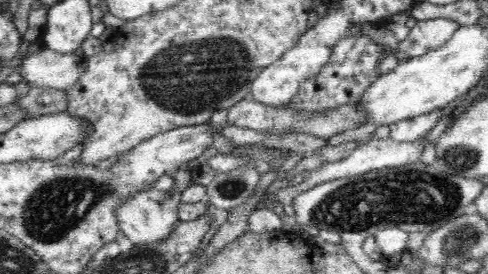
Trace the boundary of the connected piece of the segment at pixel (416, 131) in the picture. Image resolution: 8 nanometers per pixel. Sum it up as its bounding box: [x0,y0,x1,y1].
[389,109,444,142]

